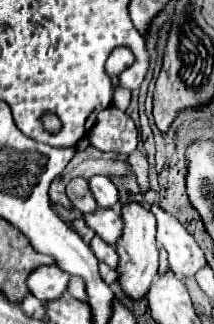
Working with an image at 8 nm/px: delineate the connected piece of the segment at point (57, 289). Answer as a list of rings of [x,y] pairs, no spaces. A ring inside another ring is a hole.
[[[43,265],[31,271],[27,279],[27,287],[37,299],[53,301],[65,293],[67,281],[69,281],[69,275],[65,271],[61,271],[55,265]]]

